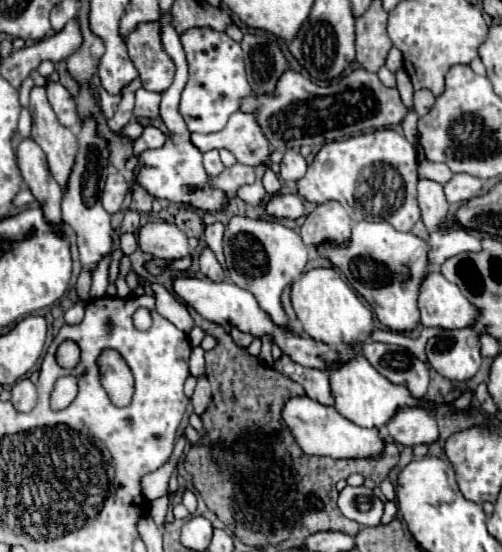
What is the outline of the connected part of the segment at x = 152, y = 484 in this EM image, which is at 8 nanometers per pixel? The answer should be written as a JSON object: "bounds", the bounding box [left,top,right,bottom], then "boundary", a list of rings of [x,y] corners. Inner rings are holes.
{"bounds":[141,438,185,500],"boundary":[[[179,438],[179,440],[177,440],[177,446],[173,448],[173,452],[171,452],[171,456],[169,456],[169,460],[167,460],[167,464],[161,466],[161,468],[155,470],[155,472],[143,476],[141,484],[143,484],[143,494],[147,496],[147,500],[157,500],[157,498],[161,498],[161,496],[165,496],[165,494],[169,492],[167,482],[169,482],[169,478],[171,478],[171,474],[173,474],[175,464],[179,462],[179,458],[181,458],[181,454],[183,454],[183,446],[185,446],[185,438]]]}

